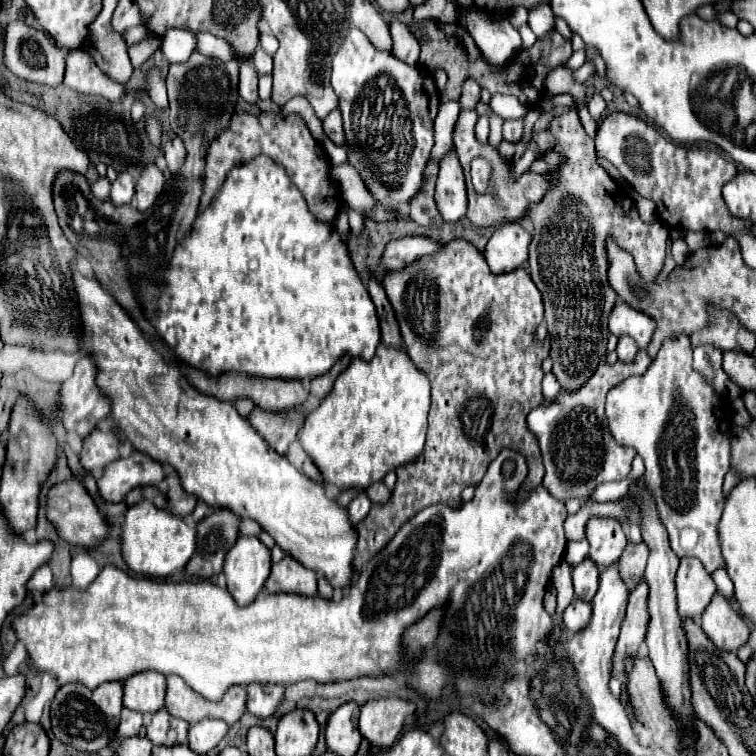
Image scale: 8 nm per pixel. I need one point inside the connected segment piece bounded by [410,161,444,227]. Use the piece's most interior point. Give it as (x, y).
(423, 210)

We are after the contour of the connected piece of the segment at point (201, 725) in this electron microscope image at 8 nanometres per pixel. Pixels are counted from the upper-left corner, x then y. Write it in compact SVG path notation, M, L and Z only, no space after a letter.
M202 719L188 729L188 745L198 755L206 755L226 735L228 725L220 719Z

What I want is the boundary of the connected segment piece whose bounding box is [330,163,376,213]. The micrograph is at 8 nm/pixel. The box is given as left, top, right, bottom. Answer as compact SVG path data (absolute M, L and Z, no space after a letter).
M342 163L342 165L336 165L330 169L330 175L332 179L340 185L340 193L344 201L360 211L360 213L368 213L375 208L374 199L372 195L368 193L366 186L364 185L360 175L356 175L358 171L348 167L348 163Z

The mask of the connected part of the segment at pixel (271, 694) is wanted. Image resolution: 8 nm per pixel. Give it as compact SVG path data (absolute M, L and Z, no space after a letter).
M250 683L246 687L248 691L248 703L246 703L246 711L256 715L256 717L270 717L284 695L284 687L282 685L262 685L262 683Z

